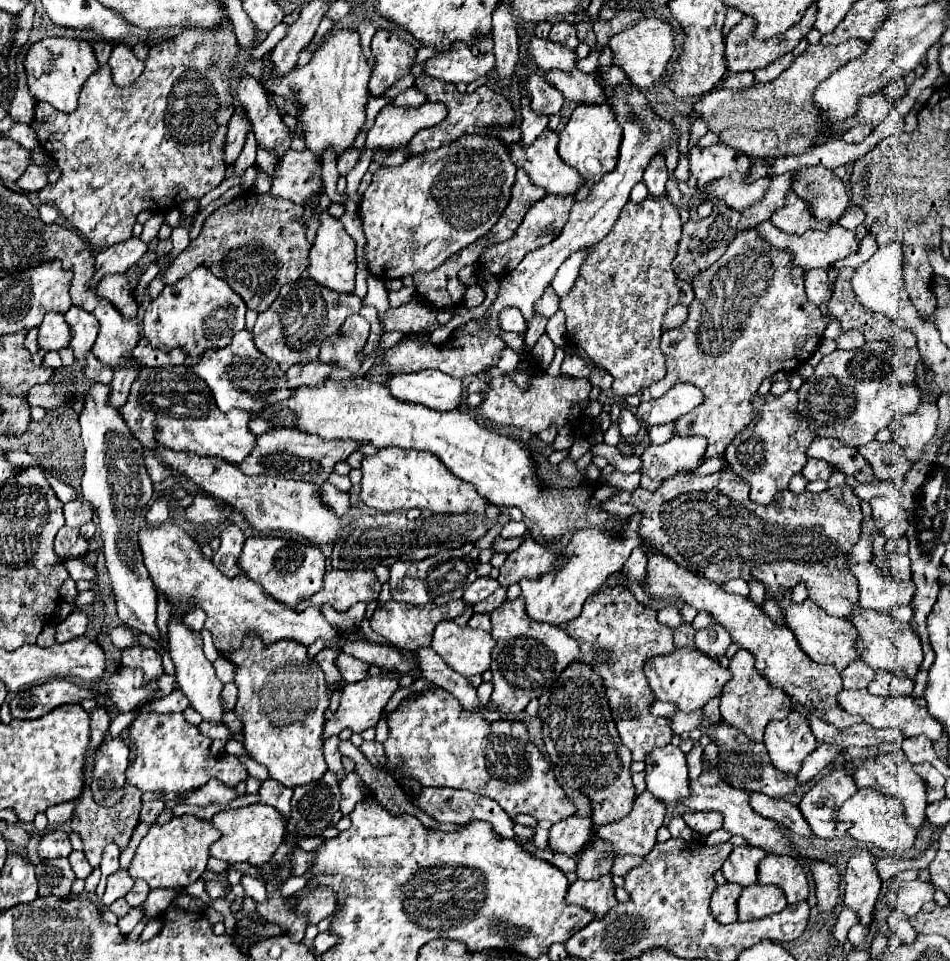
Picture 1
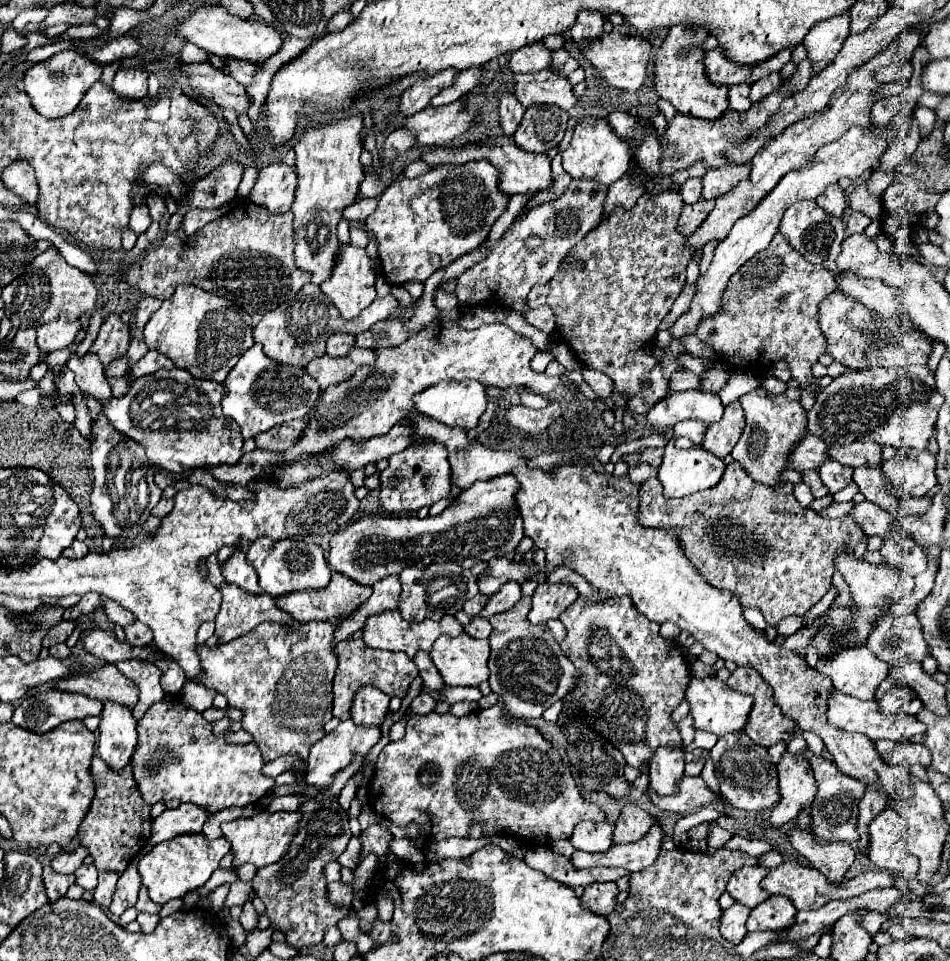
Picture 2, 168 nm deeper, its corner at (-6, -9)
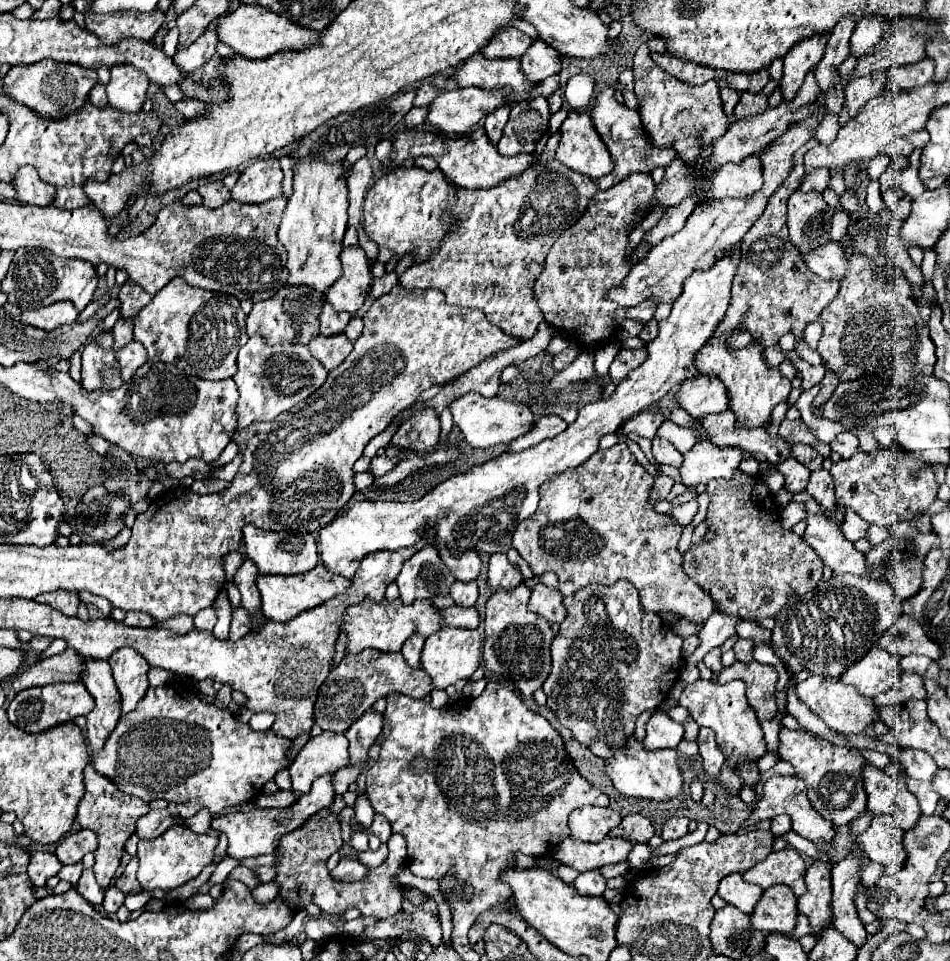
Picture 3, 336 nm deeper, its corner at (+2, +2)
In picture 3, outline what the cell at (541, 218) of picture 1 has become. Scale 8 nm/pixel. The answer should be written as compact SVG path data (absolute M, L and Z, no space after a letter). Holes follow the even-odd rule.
M549 160L547 166L533 164L521 176L511 178L495 188L461 190L453 208L455 216L459 218L459 228L445 236L435 256L423 264L413 264L403 274L403 280L399 278L399 284L403 282L403 288L439 288L449 304L479 308L501 330L519 338L531 338L543 320L543 312L531 296L531 286L543 268L551 244L563 230L583 216L597 190L599 186L593 178L569 170L559 160Z

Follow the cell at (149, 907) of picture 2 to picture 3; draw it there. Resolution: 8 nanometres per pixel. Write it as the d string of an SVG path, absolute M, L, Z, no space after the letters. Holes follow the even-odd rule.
M133 856L131 862L127 864L125 872L117 878L115 886L117 886L123 894L137 894L137 892L141 892L139 882L137 882L137 858L135 858L135 856Z

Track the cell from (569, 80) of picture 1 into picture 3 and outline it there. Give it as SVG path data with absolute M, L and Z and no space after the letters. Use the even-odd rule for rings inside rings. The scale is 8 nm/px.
M483 54L471 56L459 70L457 70L457 82L461 88L477 86L483 90L499 90L507 88L511 100L519 100L519 96L527 96L531 88L537 88L537 84L531 84L527 76L523 76L519 60L489 60Z

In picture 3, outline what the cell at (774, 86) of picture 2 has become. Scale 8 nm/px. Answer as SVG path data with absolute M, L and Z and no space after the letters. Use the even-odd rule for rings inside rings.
M743 92L741 98L739 98L739 104L735 106L735 116L737 118L745 118L745 116L751 116L751 114L759 114L767 108L767 96L763 92Z

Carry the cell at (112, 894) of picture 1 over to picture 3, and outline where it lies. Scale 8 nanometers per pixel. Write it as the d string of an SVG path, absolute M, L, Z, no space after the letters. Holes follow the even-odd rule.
M109 886L109 888L105 890L103 908L105 908L107 912L115 914L115 912L117 912L117 908L123 904L123 900L125 900L125 894L123 894L123 892L119 892L119 888L117 888L117 886Z

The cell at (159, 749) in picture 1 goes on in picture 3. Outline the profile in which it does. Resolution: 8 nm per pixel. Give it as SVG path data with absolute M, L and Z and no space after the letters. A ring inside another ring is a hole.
M169 684L161 688L149 688L137 708L127 716L121 716L117 728L109 736L103 750L93 752L93 766L97 772L111 778L121 792L139 796L145 802L163 798L175 802L183 820L197 814L201 808L209 808L217 814L225 806L237 806L249 802L267 780L273 780L275 772L287 766L285 750L291 740L273 732L255 732L249 724L241 724L227 708L205 704L191 688L183 684Z

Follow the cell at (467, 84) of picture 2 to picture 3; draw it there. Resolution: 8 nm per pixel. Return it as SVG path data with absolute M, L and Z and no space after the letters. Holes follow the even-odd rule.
M431 82L421 84L421 88L417 88L417 96L415 96L415 106L427 106L435 96L439 94L439 88Z

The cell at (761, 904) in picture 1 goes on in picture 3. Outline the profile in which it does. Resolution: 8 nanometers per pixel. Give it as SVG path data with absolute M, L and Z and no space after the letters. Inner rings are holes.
M771 886L763 892L755 912L751 912L751 926L761 930L765 936L767 932L791 932L797 922L797 898L793 896L791 888L787 886ZM777 928L777 930L765 930Z

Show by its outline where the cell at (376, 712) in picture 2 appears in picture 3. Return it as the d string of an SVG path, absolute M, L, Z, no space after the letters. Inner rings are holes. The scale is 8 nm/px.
M369 708L359 720L355 720L355 724L351 724L351 728L345 732L349 740L351 764L365 766L369 746L375 742L381 728L383 728L383 716L373 708Z

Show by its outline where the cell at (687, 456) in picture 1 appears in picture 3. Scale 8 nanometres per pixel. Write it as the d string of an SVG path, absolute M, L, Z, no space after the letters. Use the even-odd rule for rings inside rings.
M699 440L683 454L683 462L679 466L681 482L695 486L707 484L713 478L731 478L741 458L739 448L715 448L707 440Z

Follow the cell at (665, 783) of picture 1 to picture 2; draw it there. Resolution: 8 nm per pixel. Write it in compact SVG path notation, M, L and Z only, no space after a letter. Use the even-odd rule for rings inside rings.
M659 747L651 757L651 789L659 795L675 793L679 777L683 777L683 749L679 747Z

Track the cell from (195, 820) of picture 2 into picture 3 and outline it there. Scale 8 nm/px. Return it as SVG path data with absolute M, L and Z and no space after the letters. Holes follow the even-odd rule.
M167 808L149 810L145 816L139 818L135 834L139 838L157 838L159 834L167 832L175 824L179 824L179 818L177 816L171 816Z

